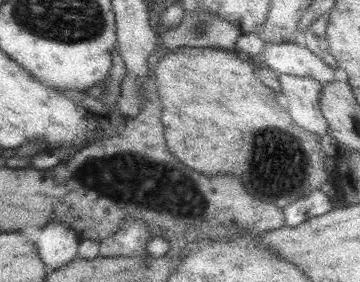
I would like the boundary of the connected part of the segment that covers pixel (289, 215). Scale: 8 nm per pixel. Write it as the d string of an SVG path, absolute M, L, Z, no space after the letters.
M313 189L308 195L301 197L300 200L282 208L284 226L296 227L299 223L308 218L322 215L331 211L330 199L321 190Z

